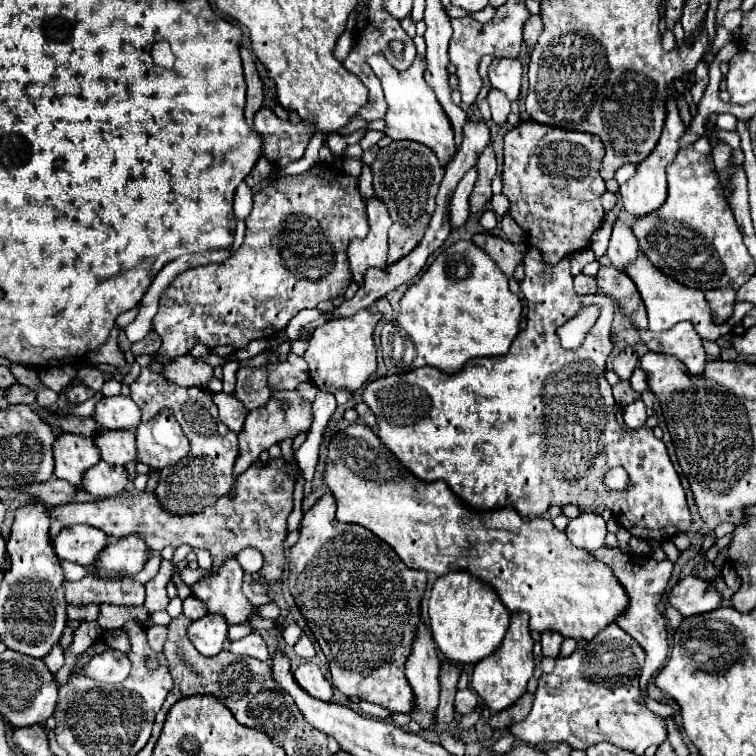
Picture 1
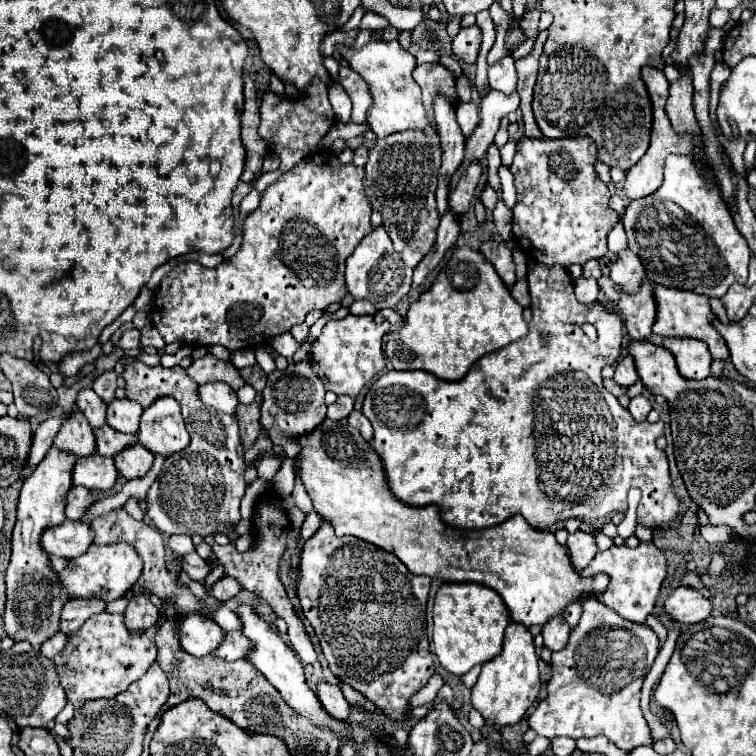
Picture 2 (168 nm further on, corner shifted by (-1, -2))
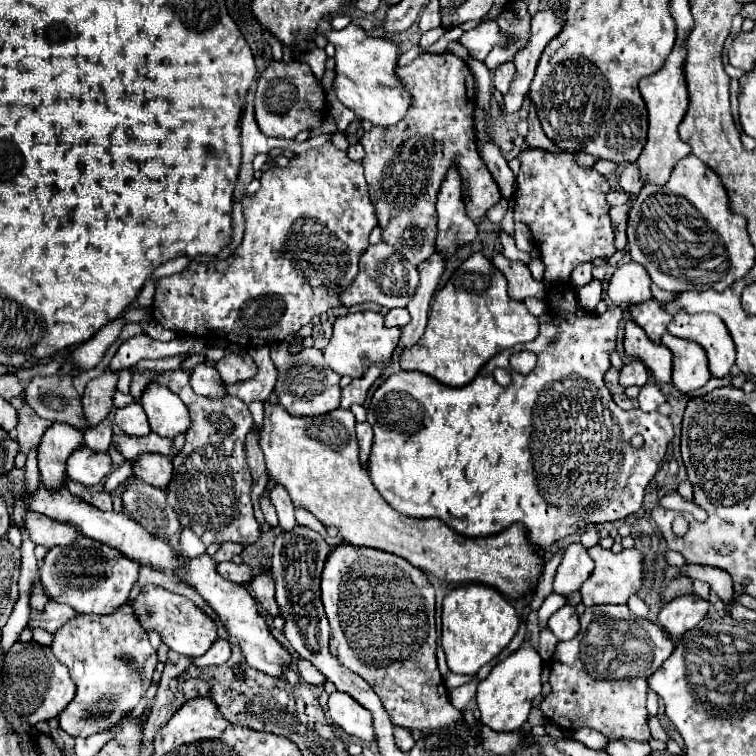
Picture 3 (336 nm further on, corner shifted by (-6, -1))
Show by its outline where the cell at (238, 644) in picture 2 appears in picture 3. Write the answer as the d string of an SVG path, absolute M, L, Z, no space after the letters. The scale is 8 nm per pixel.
M218 638L212 646L210 646L210 650L204 654L204 656L200 656L200 658L196 658L194 662L198 664L198 666L216 666L216 664L226 664L228 662L228 658L230 658L230 642L228 640L224 640L224 638Z

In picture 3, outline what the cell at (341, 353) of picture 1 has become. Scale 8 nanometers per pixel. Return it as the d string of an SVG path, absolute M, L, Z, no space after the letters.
M380 312L346 314L342 318L336 318L334 322L334 334L324 350L324 360L336 374L360 378L370 366L378 362L388 362L392 358L398 338L400 338L400 328L386 328L384 316Z

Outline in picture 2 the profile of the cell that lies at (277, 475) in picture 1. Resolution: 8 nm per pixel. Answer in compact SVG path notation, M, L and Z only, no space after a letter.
M253 515L255 521L255 535L259 537L259 545L257 549L249 549L247 553L239 553L233 545L213 545L213 553L219 557L219 565L225 567L225 575L233 577L235 581L239 581L239 585L251 593L255 593L263 603L267 603L281 619L287 621L289 625L289 641L293 651L297 653L297 657L303 663L315 663L317 661L317 653L315 647L311 645L311 641L305 637L305 629L301 625L301 621L297 619L297 615L293 613L293 605L285 593L283 583L279 581L279 563L281 557L285 553L285 541L287 541L287 531L289 531L289 521L287 517L259 517Z

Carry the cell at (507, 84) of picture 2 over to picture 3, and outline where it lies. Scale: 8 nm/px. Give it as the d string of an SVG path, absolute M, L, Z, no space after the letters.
M506 62L506 64L498 66L498 68L494 70L494 88L500 90L502 94L506 94L508 88L510 88L512 76L514 76L514 64L512 64L512 62Z

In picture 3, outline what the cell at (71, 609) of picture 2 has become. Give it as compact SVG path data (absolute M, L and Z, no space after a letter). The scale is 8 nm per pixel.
M50 602L46 606L46 612L42 612L42 616L38 616L38 620L30 622L30 628L38 626L38 628L44 628L48 632L56 632L60 630L70 618L74 618L76 612L74 608L70 608L68 604L58 604L58 602Z

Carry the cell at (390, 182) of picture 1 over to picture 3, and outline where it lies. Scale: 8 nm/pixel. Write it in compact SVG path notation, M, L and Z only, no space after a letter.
M450 52L422 54L408 66L398 68L398 76L402 76L402 82L406 84L406 88L410 88L414 104L406 120L400 120L390 128L372 128L362 136L360 142L364 144L364 150L366 150L362 166L364 166L368 190L370 190L370 200L376 208L378 224L382 226L382 240L398 248L398 252L406 260L410 260L410 264L418 266L420 262L428 260L436 252L436 194L446 176L446 170L452 164L459 169L462 184L468 186L470 196L468 202L465 202L465 210L470 219L482 218L492 206L496 206L502 200L502 194L498 184L490 176L486 164L482 162L476 146L474 76L466 66L466 62L462 62L458 56Z

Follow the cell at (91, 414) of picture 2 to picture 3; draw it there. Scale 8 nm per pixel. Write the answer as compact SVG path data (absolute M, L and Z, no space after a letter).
M108 418L84 434L84 442L92 450L108 450L110 440L112 440L112 422Z

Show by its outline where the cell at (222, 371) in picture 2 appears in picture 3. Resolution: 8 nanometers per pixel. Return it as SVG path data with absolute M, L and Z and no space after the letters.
M226 352L222 360L214 362L214 368L220 372L222 380L230 386L250 380L258 372L254 360L248 354L240 356L240 354L232 354L232 352Z

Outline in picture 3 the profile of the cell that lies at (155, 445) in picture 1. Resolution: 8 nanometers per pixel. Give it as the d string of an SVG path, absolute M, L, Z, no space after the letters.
M150 384L146 394L142 394L140 404L148 414L148 422L152 432L162 438L176 438L190 430L190 418L184 402L170 392L166 386Z

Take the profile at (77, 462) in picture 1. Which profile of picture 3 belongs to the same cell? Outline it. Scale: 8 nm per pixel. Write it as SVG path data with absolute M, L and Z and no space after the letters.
M104 372L102 376L90 380L86 384L86 390L82 394L82 408L84 408L84 422L90 428L96 428L100 420L104 420L112 406L112 394L116 392L116 380L118 374Z

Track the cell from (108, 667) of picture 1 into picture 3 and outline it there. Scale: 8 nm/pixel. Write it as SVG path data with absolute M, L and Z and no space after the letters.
M128 604L110 616L74 616L66 628L54 632L50 650L58 662L70 670L70 676L76 684L74 700L58 716L60 728L74 738L88 738L96 732L104 732L112 728L120 716L126 714L126 710L130 712L136 708L152 682L158 662L156 650L148 642L146 630Z

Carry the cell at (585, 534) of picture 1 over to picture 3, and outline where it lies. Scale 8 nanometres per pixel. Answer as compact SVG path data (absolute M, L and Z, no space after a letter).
M572 542L566 548L564 558L556 570L554 592L566 596L578 590L582 580L586 580L586 576L590 576L592 570L594 570L594 560L590 558L588 548L584 548L580 542Z

